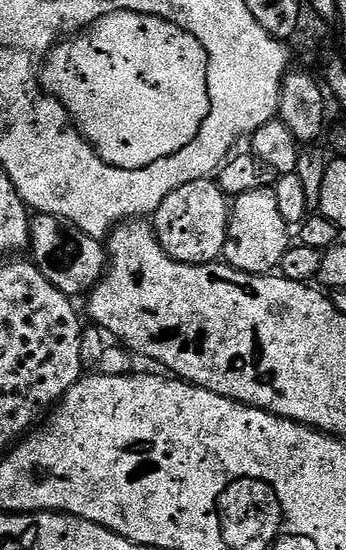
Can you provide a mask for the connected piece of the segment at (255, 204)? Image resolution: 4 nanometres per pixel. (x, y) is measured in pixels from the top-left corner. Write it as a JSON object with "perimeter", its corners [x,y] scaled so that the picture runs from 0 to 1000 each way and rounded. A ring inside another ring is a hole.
{"perimeter":[[[783,344],[720,347],[676,360],[665,375],[668,396],[656,407],[642,473],[685,493],[780,498],[803,491],[824,456],[844,444],[844,425],[841,431],[829,425],[832,396],[815,391],[818,373],[809,360],[795,360],[789,353]]]}

